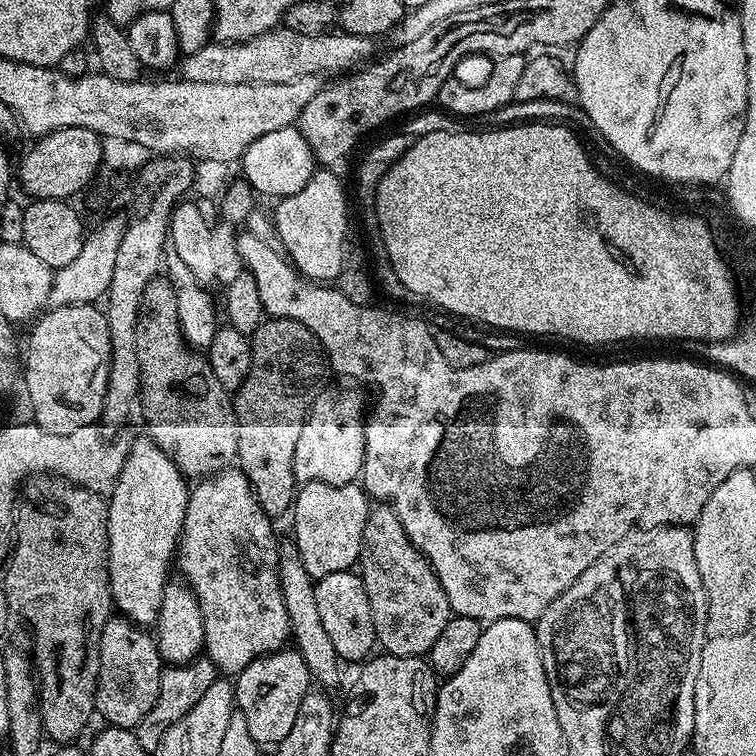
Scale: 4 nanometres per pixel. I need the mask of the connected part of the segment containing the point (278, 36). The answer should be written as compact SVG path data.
M281 26L253 39L242 40L239 44L209 42L206 46L202 46L202 50L194 50L194 54L184 56L179 61L178 69L180 68L179 75L190 82L223 84L288 82L296 78L325 74L326 71L349 71L365 63L374 54L372 53L374 44L375 41L371 37L351 35L348 32L308 35Z

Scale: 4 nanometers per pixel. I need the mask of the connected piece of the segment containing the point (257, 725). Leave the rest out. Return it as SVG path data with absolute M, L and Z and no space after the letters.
M288 646L279 652L260 656L235 677L235 707L246 718L246 726L257 746L275 746L290 734L302 698L310 691L310 673L302 654Z

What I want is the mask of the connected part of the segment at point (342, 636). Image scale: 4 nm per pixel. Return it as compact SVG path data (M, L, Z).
M352 570L335 572L334 574L326 574L325 576L319 577L315 581L315 586L314 602L318 602L318 614L322 617L322 627L326 630L328 637L330 637L330 643L334 645L337 657L344 662L347 662L347 660L363 662L369 659L373 655L378 641L376 638L374 618L370 614L370 598L366 598L363 579Z

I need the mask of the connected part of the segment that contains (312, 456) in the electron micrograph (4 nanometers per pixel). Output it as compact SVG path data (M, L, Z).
M340 392L329 400L317 398L308 412L294 450L294 474L300 484L350 484L364 470L366 400L356 392Z

